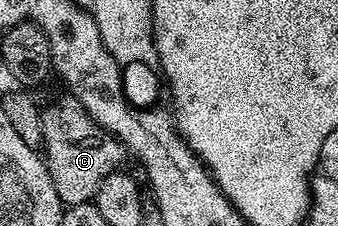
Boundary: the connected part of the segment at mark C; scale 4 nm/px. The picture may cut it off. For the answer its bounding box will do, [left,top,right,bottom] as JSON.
[42,94,127,205]

